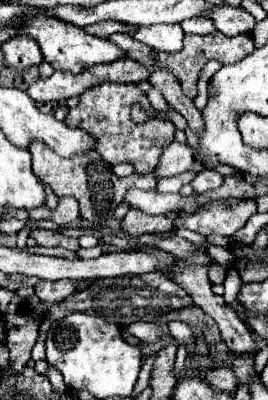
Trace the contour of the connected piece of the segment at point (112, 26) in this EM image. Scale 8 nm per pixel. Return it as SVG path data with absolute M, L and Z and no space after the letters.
M99 21L99 23L87 25L87 27L85 27L85 33L91 33L91 35L95 35L95 37L109 37L109 35L113 35L113 33L123 33L123 27L127 27L127 25L113 23L113 21Z

